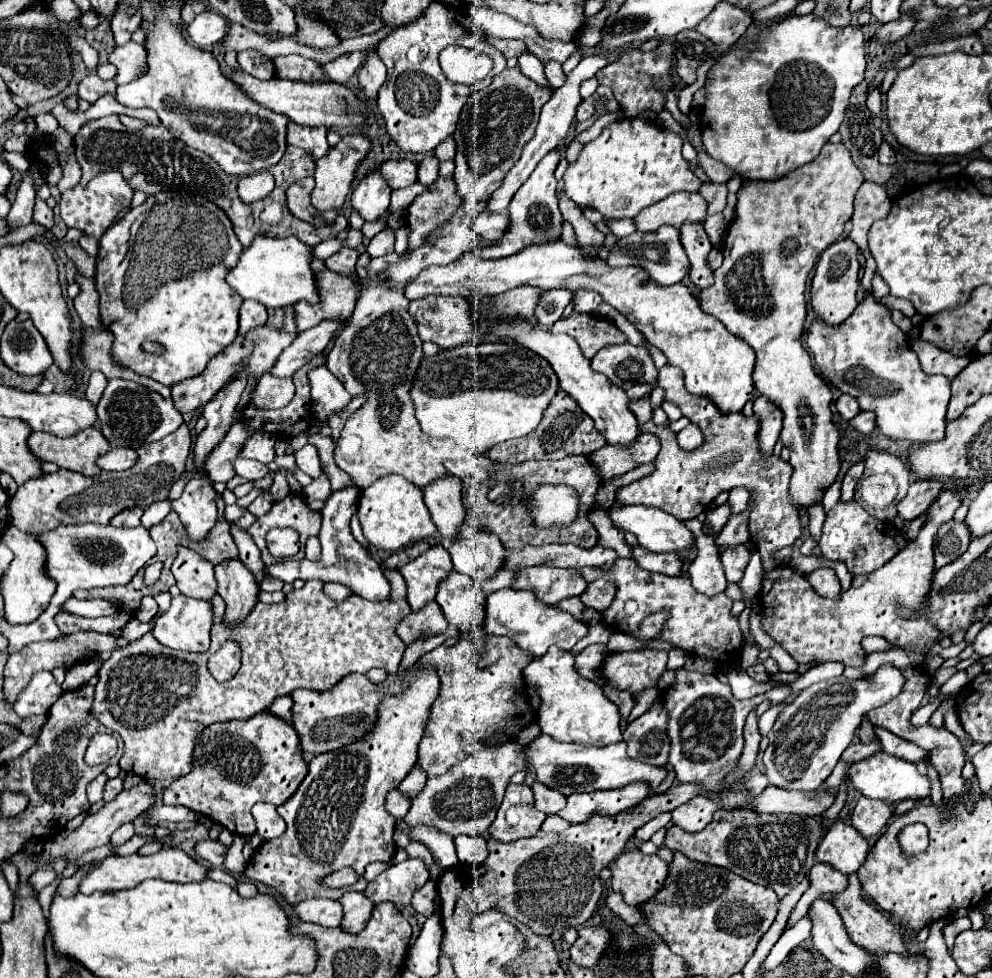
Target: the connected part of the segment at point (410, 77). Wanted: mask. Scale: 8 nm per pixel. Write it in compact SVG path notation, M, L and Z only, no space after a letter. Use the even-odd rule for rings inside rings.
M431 1L421 19L417 19L411 27L397 29L378 45L379 57L387 68L387 81L381 85L377 105L389 135L403 151L423 153L435 149L445 137L453 133L453 127L457 127L459 113L469 101L469 95L487 87L493 77L505 69L505 57L495 47L483 43L481 33L477 31L481 31L481 27L467 11L445 5L441 1ZM447 45L465 45L477 53L491 55L495 63L491 73L477 87L449 81L439 67L439 53Z

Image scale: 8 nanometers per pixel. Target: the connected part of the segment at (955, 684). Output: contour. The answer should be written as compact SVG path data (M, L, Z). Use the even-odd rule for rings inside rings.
M958 671L941 686L939 695L959 693L967 683L969 680L966 671Z

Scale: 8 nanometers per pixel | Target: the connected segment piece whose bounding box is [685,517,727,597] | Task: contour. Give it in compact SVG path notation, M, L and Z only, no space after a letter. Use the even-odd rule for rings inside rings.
M695 517L685 523L697 537L697 557L689 565L689 581L703 595L717 595L725 589L727 579L723 575L721 561L717 557L715 541L701 531L701 521Z

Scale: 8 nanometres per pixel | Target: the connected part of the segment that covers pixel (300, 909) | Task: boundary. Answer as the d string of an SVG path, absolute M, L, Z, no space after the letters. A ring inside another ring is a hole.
M307 899L307 901L301 901L295 907L295 911L303 921L319 923L325 927L339 927L341 915L343 915L341 903L333 899Z

